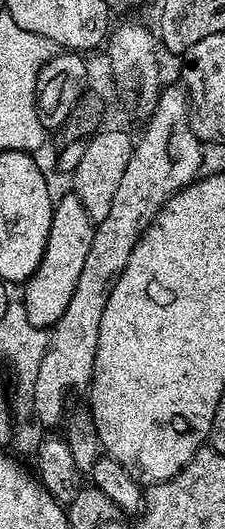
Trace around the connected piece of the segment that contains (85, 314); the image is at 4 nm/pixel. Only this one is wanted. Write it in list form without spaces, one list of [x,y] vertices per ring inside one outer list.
[[[165,86],[160,92],[160,99],[156,102],[156,108],[147,116],[144,127],[144,136],[135,140],[130,157],[130,165],[126,165],[126,173],[122,173],[122,181],[114,193],[114,202],[110,205],[110,213],[100,223],[95,224],[94,237],[88,241],[86,253],[86,265],[74,276],[72,296],[66,305],[66,313],[56,321],[56,326],[51,328],[49,345],[45,351],[45,359],[41,363],[38,372],[37,384],[34,386],[33,409],[35,422],[40,422],[44,427],[56,427],[65,422],[66,408],[64,402],[71,391],[79,387],[87,388],[92,382],[92,366],[98,349],[98,337],[104,325],[106,313],[106,301],[122,273],[126,269],[126,261],[130,261],[130,253],[134,253],[134,245],[144,235],[149,225],[156,220],[156,214],[164,208],[164,202],[174,192],[195,183],[202,171],[204,161],[204,147],[200,139],[194,133],[188,116],[188,97],[183,86]]]

